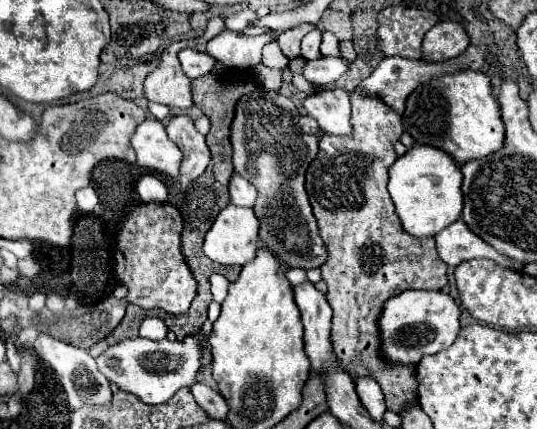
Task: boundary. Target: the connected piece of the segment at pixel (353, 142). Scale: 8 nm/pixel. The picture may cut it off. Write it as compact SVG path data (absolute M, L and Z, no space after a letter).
M353 95L351 97L351 107L353 107L353 113L351 113L351 127L353 131L349 135L325 135L321 141L319 141L319 155L315 157L315 161L309 165L307 169L307 195L309 195L309 201L311 201L311 207L313 207L313 215L317 219L317 225L319 225L319 235L325 243L325 249L329 253L327 257L327 263L321 265L321 277L323 281L327 283L329 291L327 291L327 301L333 309L333 327L331 327L331 343L333 343L333 353L335 353L335 359L337 363L351 375L351 379L359 379L359 377L373 377L377 379L379 387L383 389L385 393L385 401L387 401L387 407L393 411L393 413L401 413L405 411L407 405L417 405L419 399L417 399L417 377L415 377L415 365L399 365L399 363L389 363L381 357L381 331L377 327L377 317L381 317L381 311L383 311L383 303L397 295L397 293L403 293L407 289L441 289L447 285L447 263L439 259L437 251L435 251L435 239L413 239L413 235L405 235L405 229L401 227L401 221L397 219L397 213L393 211L393 203L391 203L391 197L387 193L387 171L389 171L389 165L393 165L393 161L397 159L395 155L395 149L393 149L393 143L401 137L403 133L403 123L401 123L401 115L397 115L395 111L391 111L385 103L381 103L379 99L375 97L367 97L367 95Z

